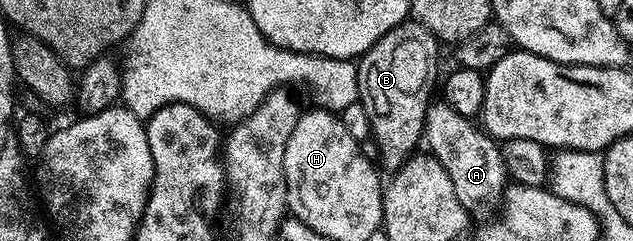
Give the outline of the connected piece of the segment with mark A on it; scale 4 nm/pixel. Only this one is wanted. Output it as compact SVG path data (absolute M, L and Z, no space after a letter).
M436 100L427 107L423 136L425 145L431 148L428 149L430 156L437 158L449 179L453 179L453 191L457 191L457 199L461 199L468 213L487 213L498 201L500 204L504 200L509 188L509 174L503 161L503 150L494 137L477 128L472 118L457 115L446 101Z

